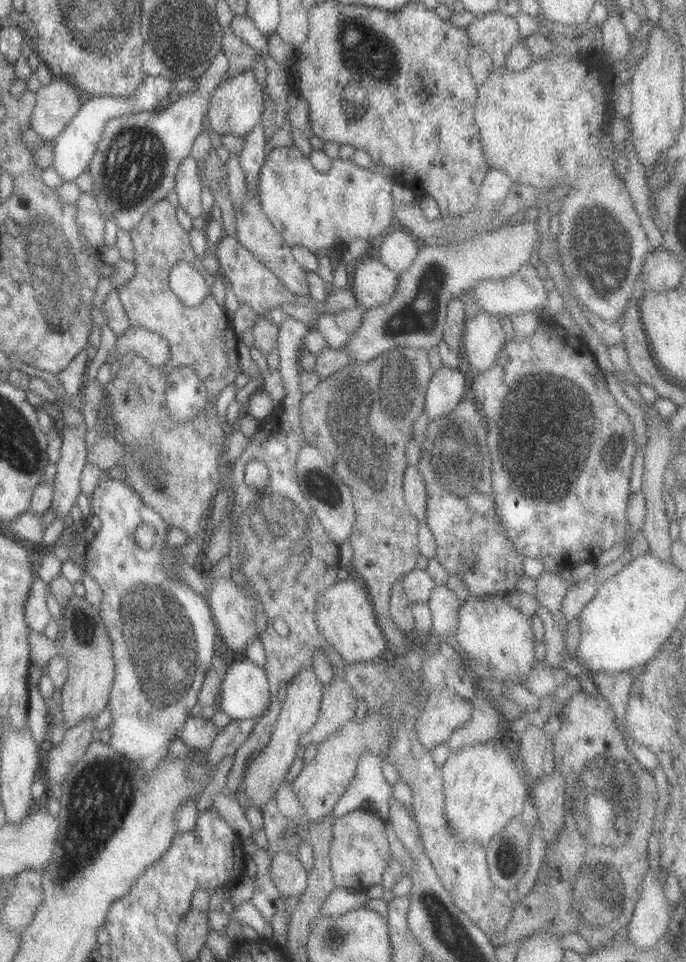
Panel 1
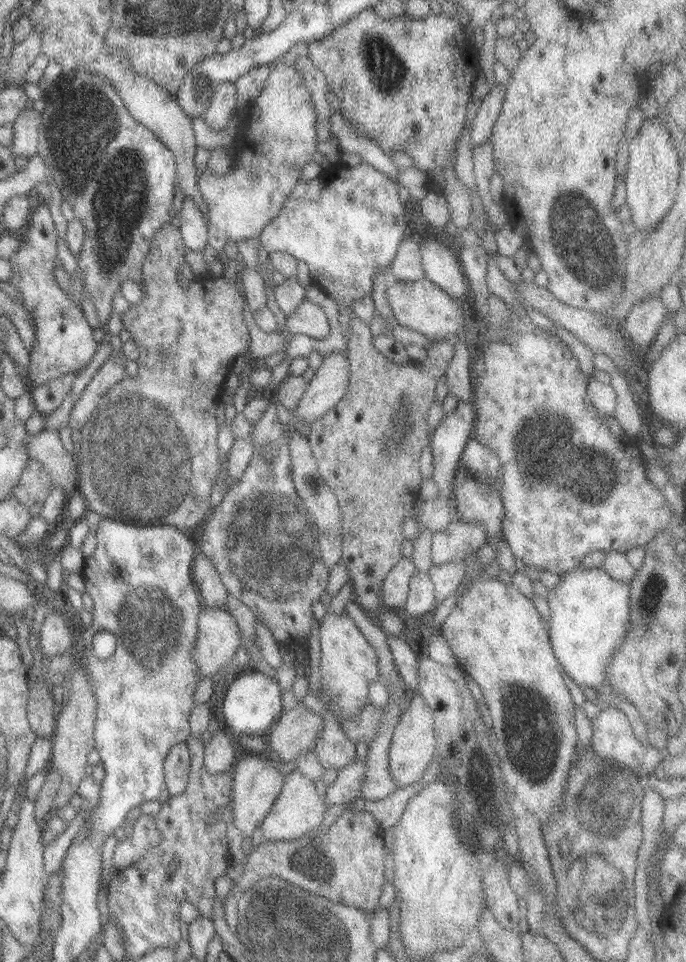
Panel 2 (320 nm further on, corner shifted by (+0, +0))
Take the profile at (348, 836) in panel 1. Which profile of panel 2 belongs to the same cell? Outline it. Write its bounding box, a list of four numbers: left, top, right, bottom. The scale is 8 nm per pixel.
[233,810,386,915]

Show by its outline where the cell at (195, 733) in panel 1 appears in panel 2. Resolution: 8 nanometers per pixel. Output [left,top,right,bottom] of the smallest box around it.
[202,732,234,778]

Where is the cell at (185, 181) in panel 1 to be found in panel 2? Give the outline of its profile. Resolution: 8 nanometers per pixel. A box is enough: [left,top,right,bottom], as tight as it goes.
[177,198,207,253]

